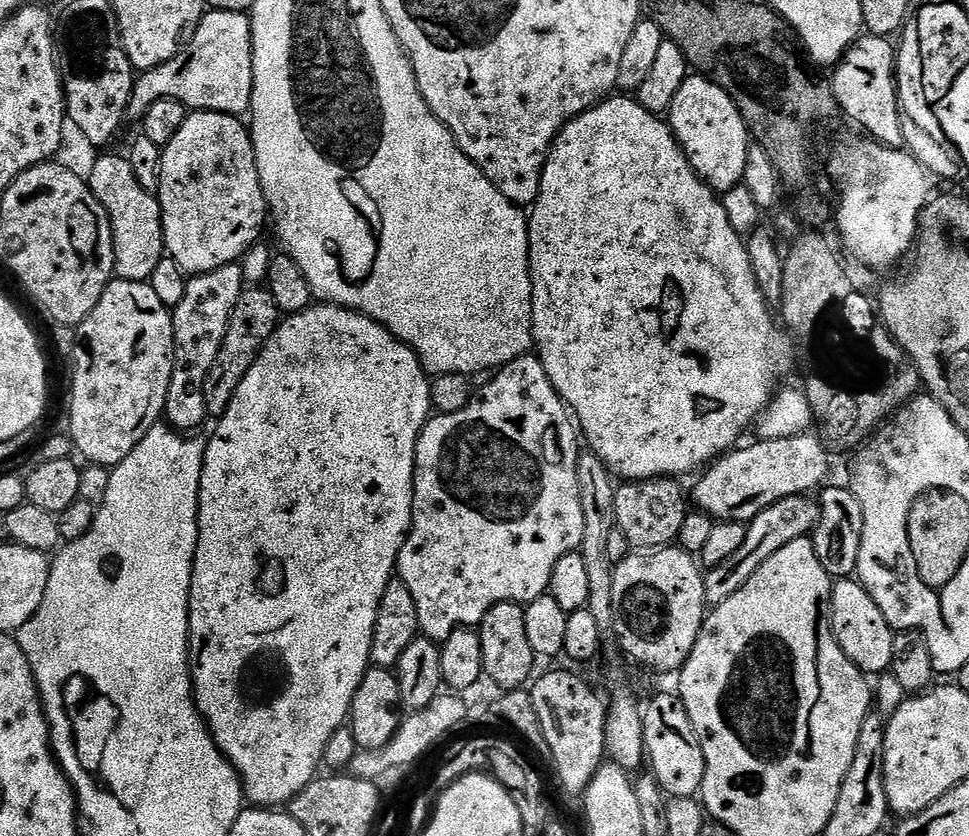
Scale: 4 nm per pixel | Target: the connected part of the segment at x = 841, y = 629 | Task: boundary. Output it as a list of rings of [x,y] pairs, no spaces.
[[[840,578],[832,586],[832,625],[838,646],[842,646],[842,654],[854,662],[854,666],[865,674],[884,672],[893,667],[896,659],[894,642],[897,633],[886,622],[882,610],[878,610],[878,602],[870,598],[870,594],[856,578]]]

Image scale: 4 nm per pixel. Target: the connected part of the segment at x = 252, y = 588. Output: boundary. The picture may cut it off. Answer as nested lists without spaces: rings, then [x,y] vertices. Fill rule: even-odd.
[[[316,302],[304,312],[288,316],[269,338],[250,374],[242,378],[242,386],[238,386],[230,406],[219,417],[217,424],[220,425],[217,426],[212,441],[207,441],[200,487],[200,541],[196,551],[196,565],[192,571],[192,593],[188,607],[190,640],[195,647],[196,644],[200,647],[194,652],[192,682],[196,706],[207,721],[221,752],[235,766],[247,799],[253,805],[263,806],[265,809],[291,805],[296,796],[317,779],[319,772],[316,771],[320,766],[322,768],[328,743],[340,728],[345,727],[349,719],[352,702],[370,667],[372,639],[376,634],[380,603],[397,571],[404,541],[412,530],[416,447],[433,412],[429,373],[424,371],[424,365],[410,345],[403,344],[397,336],[390,334],[390,330],[353,308]],[[268,655],[284,660],[280,668],[259,668],[252,664],[252,660],[259,656]],[[247,668],[248,676],[252,679],[248,688],[256,692],[260,704],[251,704],[244,697],[244,671]]]

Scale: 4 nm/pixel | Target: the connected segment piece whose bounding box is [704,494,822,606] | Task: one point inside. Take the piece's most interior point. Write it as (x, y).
(794, 518)

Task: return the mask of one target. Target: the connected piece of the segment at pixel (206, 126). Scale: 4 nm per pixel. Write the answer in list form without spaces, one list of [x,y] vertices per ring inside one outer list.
[[[193,111],[182,124],[182,130],[178,130],[162,150],[162,182],[158,199],[164,213],[164,250],[189,277],[243,261],[243,256],[255,246],[264,228],[264,219],[269,219],[270,209],[258,174],[252,134],[244,122],[241,117],[227,116],[225,112]]]

